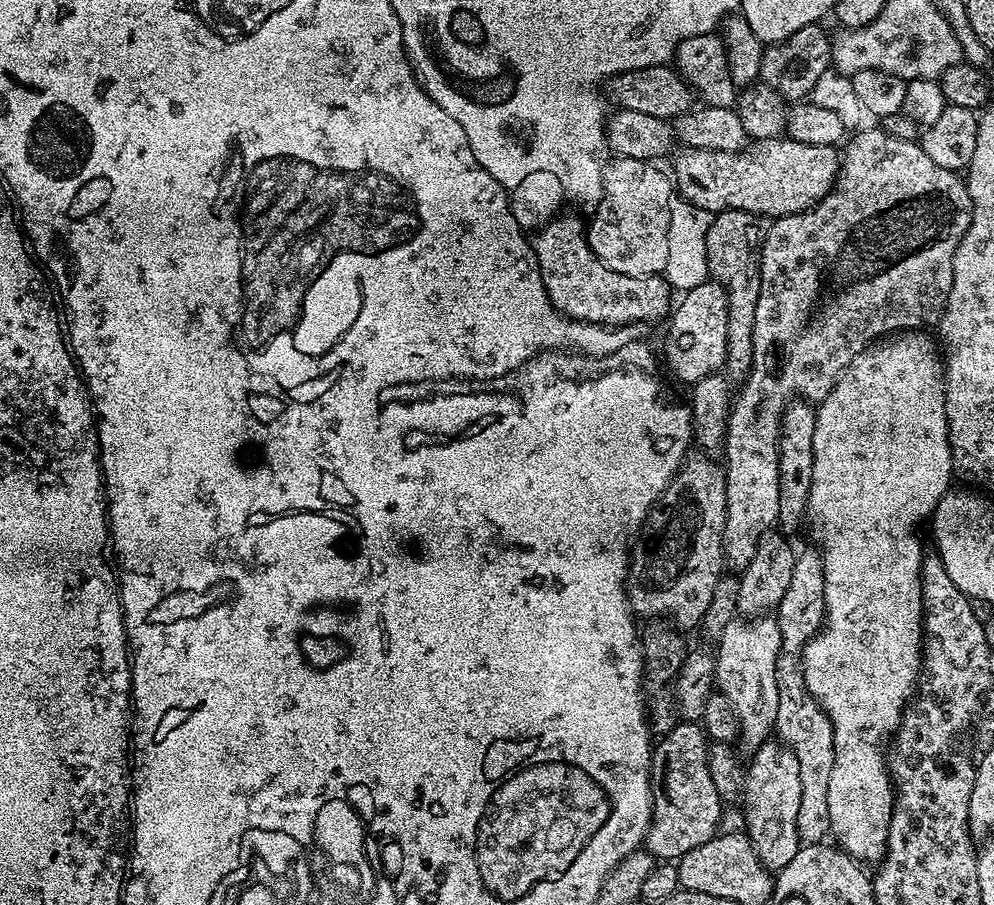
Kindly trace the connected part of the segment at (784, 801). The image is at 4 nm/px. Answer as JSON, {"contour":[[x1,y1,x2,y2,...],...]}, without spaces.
{"contour":[[769,742,751,753,749,760,752,761,747,761,746,764,742,797,743,808,745,807,743,827,762,866,775,874,786,866,786,862,790,862,790,858,794,858,794,854,802,846,797,828,798,806,802,802,798,758,783,744]]}

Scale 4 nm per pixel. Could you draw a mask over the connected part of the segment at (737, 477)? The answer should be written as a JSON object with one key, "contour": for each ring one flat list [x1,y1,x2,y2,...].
{"contour":[[877,126,865,132,855,133,843,145,840,170,832,191,828,192,813,208,798,214,775,217,767,225,764,233,764,247,760,249,760,293,758,310,754,310,754,350,752,365,748,375,743,377,744,384,735,393,728,414,728,434,724,441,722,456,728,459,724,481,726,482,726,526,724,527,724,558,727,567,742,570,750,566,754,550,758,550,758,538,765,530,777,523,778,514,778,454,780,453,780,419,784,407,793,398,803,398,809,402,819,402,830,394,836,379,854,362,854,358,868,345,877,343,881,338,897,330,924,330,932,324,939,325,940,316,950,294,952,285,952,259,961,238,972,221,972,199,968,194,968,185,957,173,938,166,926,155,926,150,916,140,903,140,886,134]]}

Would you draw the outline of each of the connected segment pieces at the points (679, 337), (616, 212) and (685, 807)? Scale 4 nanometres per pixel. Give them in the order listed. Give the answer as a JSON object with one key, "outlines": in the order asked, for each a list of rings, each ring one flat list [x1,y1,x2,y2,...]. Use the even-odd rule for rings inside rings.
{"outlines":[[[707,282,694,286,679,297,667,321,668,337,664,340,664,353,662,352,663,359,670,361,673,368,676,368,672,376,677,381,681,380,685,386,691,386,725,367,727,317,728,299,721,284]],[[613,157,600,173,600,179,603,182,602,195,595,205,594,216,590,222,589,228,586,228,586,236,588,232,588,244,591,250,597,255,595,256,601,263,607,265,608,268,628,277,646,277,661,275,667,266,668,262,668,230,669,230,669,205,674,194,674,186,671,179,660,170,653,161,646,161,640,159]],[[680,722,652,750,652,822,643,847,660,862,676,862,694,846,710,842,718,834,722,801,710,778,708,746,703,727,696,722],[673,731,673,732,672,732],[672,732,672,733,671,733],[660,768,660,772,659,772]]]}

